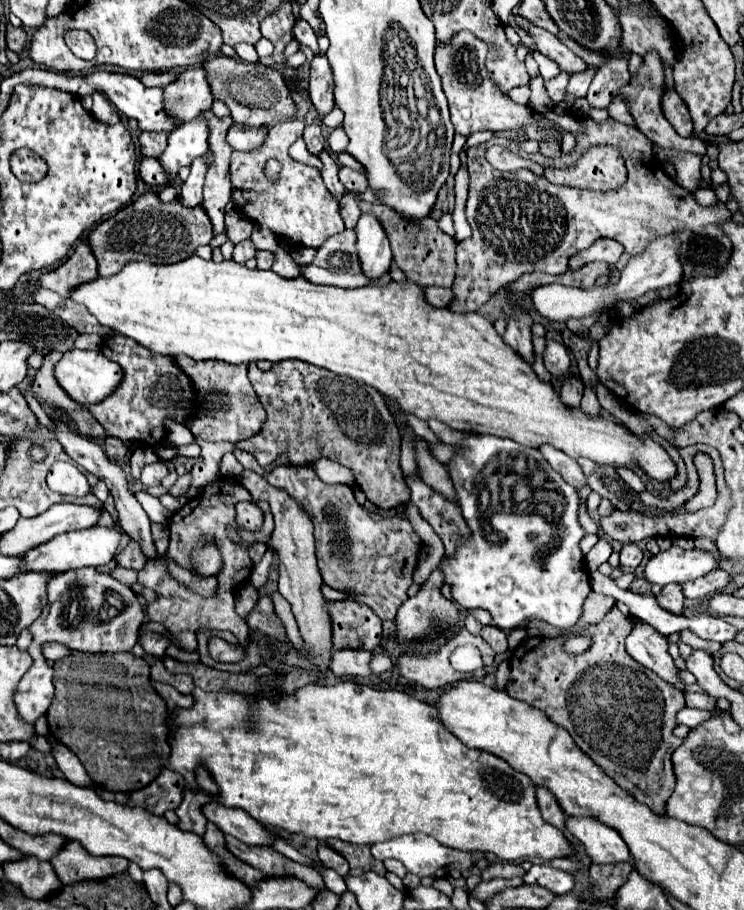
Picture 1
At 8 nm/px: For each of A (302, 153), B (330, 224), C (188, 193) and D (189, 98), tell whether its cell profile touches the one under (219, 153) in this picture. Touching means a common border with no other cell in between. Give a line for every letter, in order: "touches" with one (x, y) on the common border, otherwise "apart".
A: apart
B: touches (229, 175)
C: touches (204, 177)
D: touches (202, 111)

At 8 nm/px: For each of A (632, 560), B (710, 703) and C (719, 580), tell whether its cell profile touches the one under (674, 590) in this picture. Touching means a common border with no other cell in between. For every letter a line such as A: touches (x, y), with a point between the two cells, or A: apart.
A: apart
B: apart
C: touches (683, 593)

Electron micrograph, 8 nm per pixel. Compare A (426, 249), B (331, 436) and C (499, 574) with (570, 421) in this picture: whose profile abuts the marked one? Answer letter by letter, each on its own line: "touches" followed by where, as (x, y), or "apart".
A: touches (416, 283)
B: touches (333, 372)
C: touches (507, 438)

